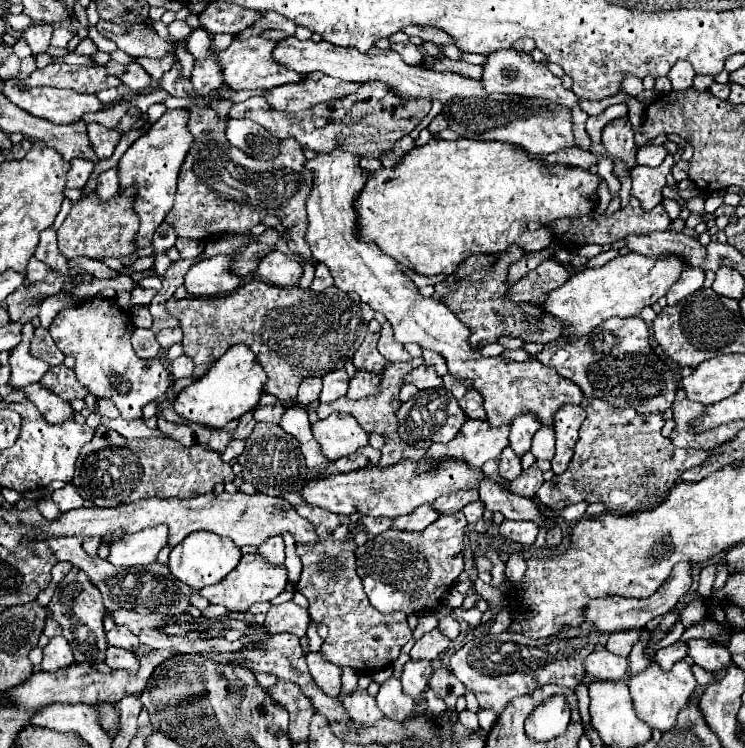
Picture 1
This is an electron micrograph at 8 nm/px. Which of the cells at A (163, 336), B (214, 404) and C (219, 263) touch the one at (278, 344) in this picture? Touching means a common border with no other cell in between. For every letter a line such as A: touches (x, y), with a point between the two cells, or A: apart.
A: touches (182, 333)
B: touches (251, 351)
C: touches (215, 296)

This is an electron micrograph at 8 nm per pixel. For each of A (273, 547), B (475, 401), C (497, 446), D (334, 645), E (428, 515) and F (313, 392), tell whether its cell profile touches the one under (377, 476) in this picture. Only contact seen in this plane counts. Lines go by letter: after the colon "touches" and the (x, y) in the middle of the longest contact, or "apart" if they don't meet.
A: apart
B: apart
C: touches (458, 459)
D: touches (327, 510)
E: touches (413, 510)
F: apart

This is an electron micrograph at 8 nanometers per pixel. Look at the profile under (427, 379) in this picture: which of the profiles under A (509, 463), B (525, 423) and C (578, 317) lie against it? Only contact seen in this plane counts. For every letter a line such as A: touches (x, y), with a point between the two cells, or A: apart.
A: apart
B: apart
C: apart

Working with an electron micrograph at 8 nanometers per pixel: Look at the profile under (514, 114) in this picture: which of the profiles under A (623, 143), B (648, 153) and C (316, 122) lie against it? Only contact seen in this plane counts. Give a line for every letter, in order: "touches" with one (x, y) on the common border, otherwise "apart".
A: apart
B: apart
C: touches (397, 91)

